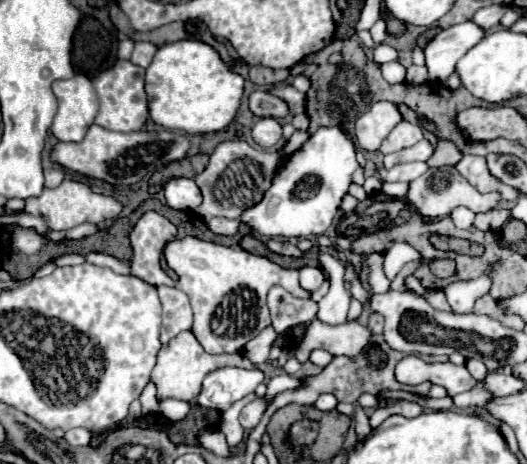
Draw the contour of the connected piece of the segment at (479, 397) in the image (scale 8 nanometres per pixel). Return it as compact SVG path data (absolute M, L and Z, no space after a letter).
M476 385L472 391L468 393L460 393L460 395L454 395L454 405L458 409L482 409L482 405L486 405L486 401L490 399L492 395L486 393L482 389L482 385Z

